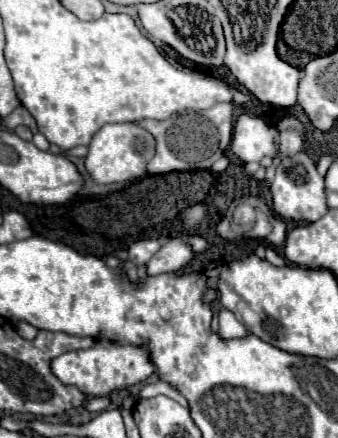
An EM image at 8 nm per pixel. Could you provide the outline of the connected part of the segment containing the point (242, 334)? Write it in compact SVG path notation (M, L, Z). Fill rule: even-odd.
M220 310L218 312L218 336L222 340L232 340L232 338L246 338L250 332L236 320L236 316L230 310Z

